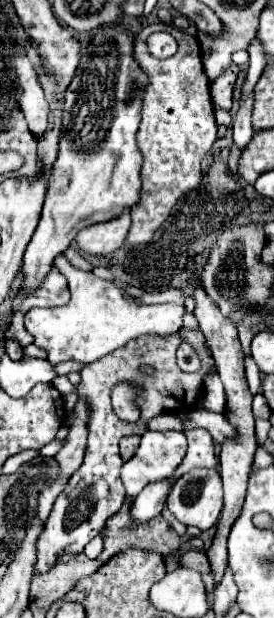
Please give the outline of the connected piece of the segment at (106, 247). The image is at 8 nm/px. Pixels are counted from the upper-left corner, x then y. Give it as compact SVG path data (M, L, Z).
M125 207L121 211L121 215L115 217L115 219L83 227L77 233L75 241L77 241L77 245L83 253L109 255L123 245L123 241L127 237L127 231L129 231L129 225L131 225L129 207Z

